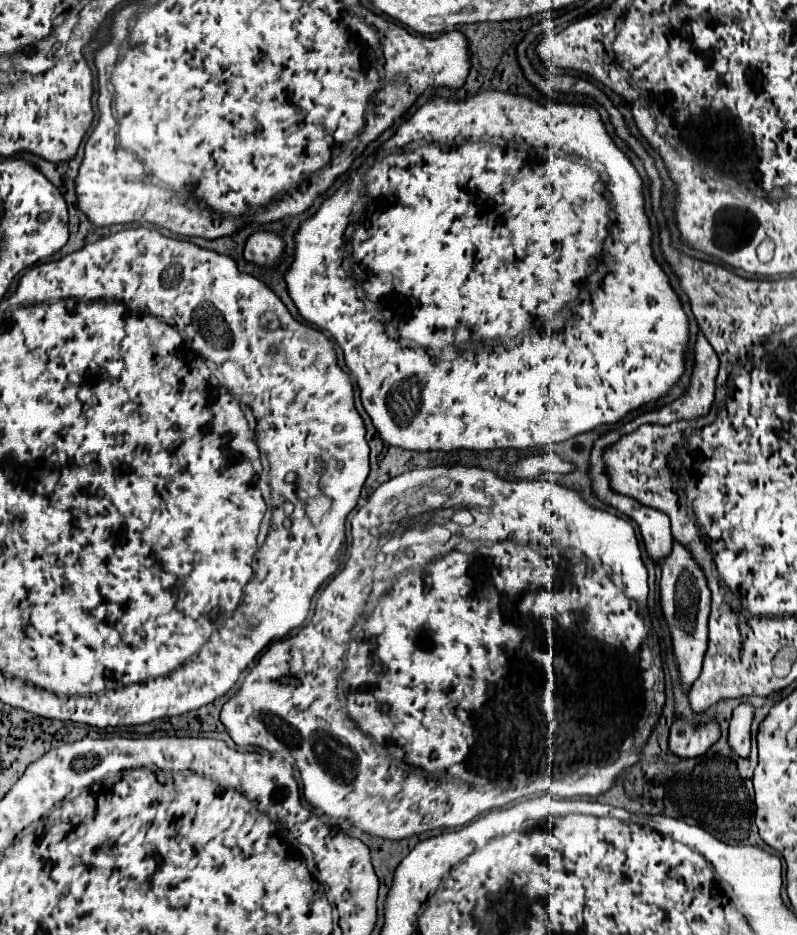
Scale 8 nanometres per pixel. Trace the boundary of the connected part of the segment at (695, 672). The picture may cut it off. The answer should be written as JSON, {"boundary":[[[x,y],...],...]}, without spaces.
{"boundary":[[[674,542],[672,554],[662,562],[662,580],[660,580],[660,606],[664,620],[670,628],[672,654],[680,672],[680,682],[688,690],[694,680],[700,676],[704,652],[708,648],[708,614],[710,614],[710,590],[700,566],[692,560],[690,552]]]}

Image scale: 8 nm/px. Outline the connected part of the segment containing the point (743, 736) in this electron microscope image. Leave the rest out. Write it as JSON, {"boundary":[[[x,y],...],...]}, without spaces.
{"boundary":[[[740,704],[730,720],[728,728],[728,746],[734,756],[748,758],[750,756],[750,724],[752,724],[754,708],[750,704]]]}

